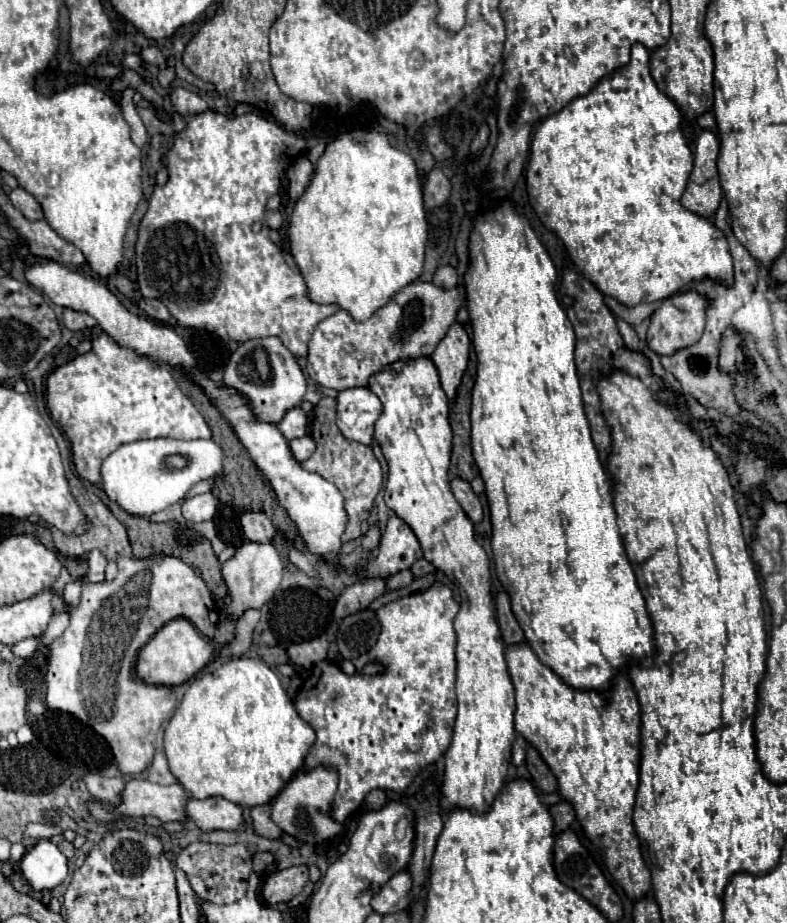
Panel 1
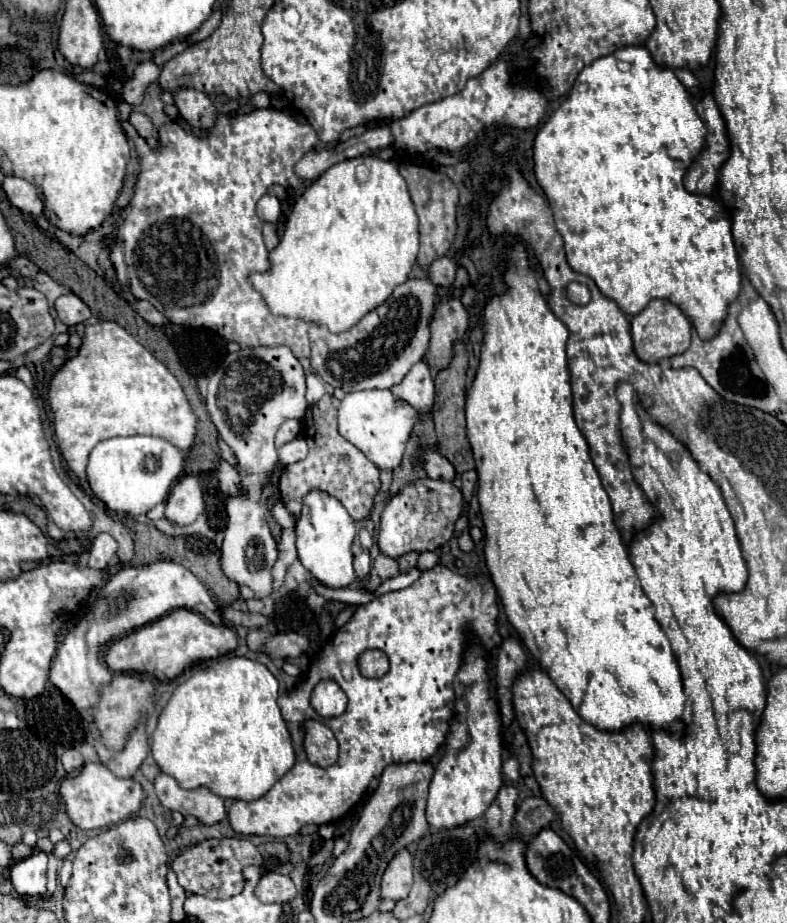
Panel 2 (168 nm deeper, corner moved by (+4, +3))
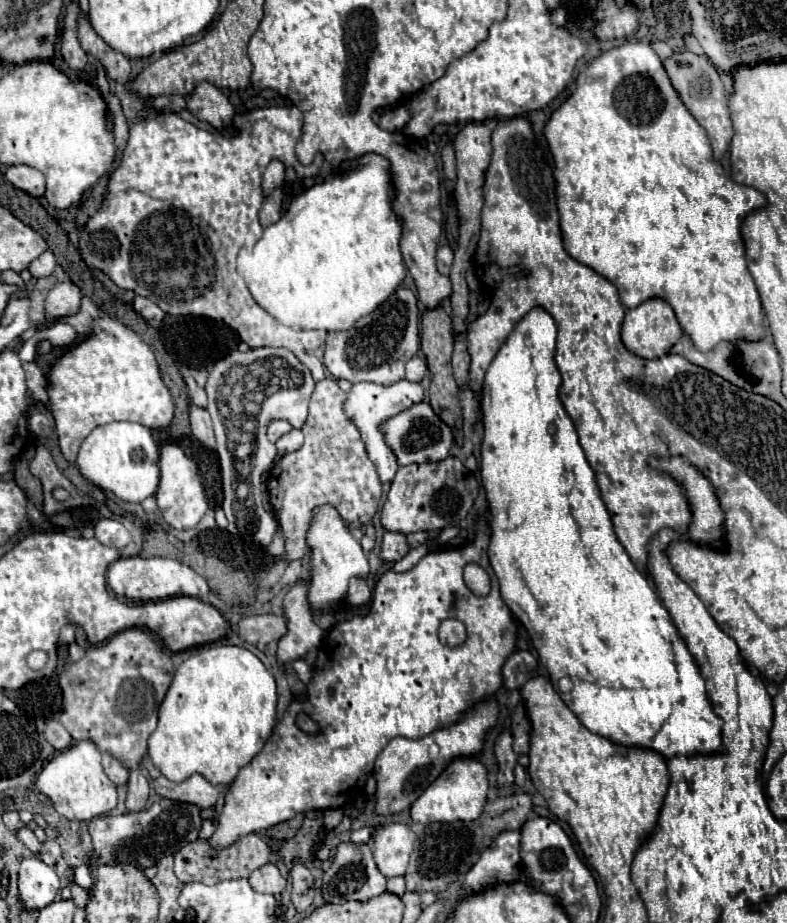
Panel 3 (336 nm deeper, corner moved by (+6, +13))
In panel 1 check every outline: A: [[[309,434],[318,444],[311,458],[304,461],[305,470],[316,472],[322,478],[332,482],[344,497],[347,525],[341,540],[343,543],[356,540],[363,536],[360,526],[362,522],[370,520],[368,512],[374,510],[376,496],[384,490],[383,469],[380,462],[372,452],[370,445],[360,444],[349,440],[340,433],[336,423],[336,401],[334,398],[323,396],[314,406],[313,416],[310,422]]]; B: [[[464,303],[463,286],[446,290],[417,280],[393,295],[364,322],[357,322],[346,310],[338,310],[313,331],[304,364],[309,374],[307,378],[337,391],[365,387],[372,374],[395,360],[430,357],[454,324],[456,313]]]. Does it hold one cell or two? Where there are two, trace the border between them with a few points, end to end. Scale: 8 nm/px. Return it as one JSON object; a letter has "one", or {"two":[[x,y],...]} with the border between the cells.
{"A":"one","B":"one"}

